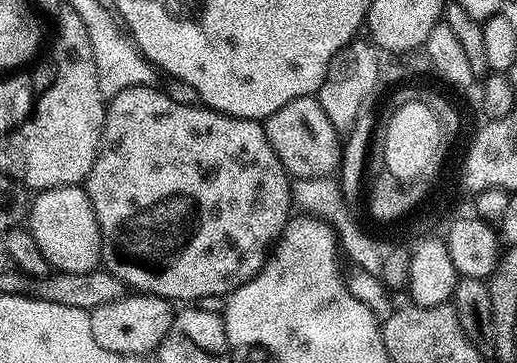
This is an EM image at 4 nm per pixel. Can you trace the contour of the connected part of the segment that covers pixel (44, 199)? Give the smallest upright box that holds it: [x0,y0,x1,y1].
[27,186,101,273]

